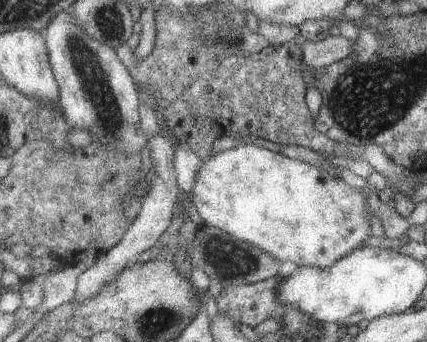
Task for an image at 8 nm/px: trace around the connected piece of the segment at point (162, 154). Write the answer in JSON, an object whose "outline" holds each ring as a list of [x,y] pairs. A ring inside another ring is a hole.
{"outline":[[[159,131],[149,138],[149,153],[152,165],[155,167],[155,178],[152,180],[151,190],[142,201],[142,210],[134,219],[124,239],[96,261],[90,268],[83,271],[79,277],[79,286],[74,302],[83,302],[94,297],[102,286],[110,283],[121,271],[124,271],[132,263],[136,263],[136,257],[148,249],[156,246],[159,237],[170,227],[170,221],[174,217],[174,204],[178,204],[181,187],[177,178],[177,169],[174,165],[175,144],[168,135]]]}

